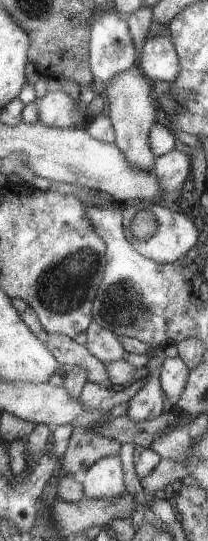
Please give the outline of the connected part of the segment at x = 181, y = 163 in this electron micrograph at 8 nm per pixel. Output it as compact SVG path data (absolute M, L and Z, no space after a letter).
M173 149L155 159L152 170L158 176L160 187L164 192L162 202L177 202L182 196L183 182L191 180L192 161L190 156Z

